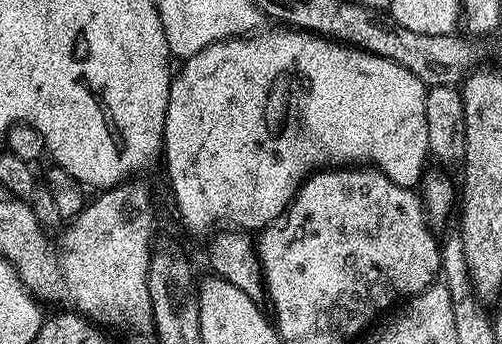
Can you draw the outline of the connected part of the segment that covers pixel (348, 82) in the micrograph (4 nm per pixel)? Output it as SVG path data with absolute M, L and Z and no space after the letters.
M288 26L274 27L274 32L258 31L248 36L234 36L231 40L220 40L199 54L188 57L181 68L181 73L172 77L167 102L167 118L165 119L165 143L163 145L163 161L165 172L169 175L169 188L173 191L173 200L177 203L177 212L185 223L185 228L195 235L201 236L212 230L216 224L232 226L237 230L260 230L273 220L278 220L293 200L293 195L301 187L301 183L314 172L326 166L372 166L382 172L391 182L404 188L416 189L421 177L427 170L425 160L430 159L427 142L427 102L425 93L427 86L411 70L396 64L374 52L362 52L332 38L318 36L311 32L298 30Z

